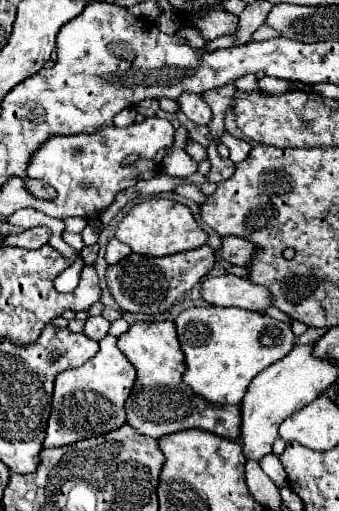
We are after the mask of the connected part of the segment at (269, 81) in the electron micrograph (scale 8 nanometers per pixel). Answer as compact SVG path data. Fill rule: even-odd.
M268 75L259 80L259 87L263 92L271 93L271 95L281 95L281 93L291 91L287 79L269 77Z

